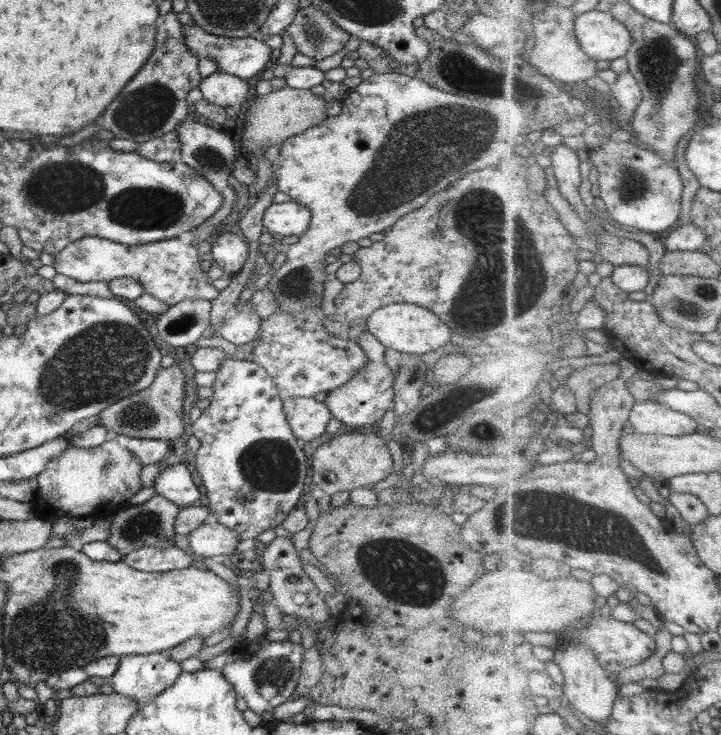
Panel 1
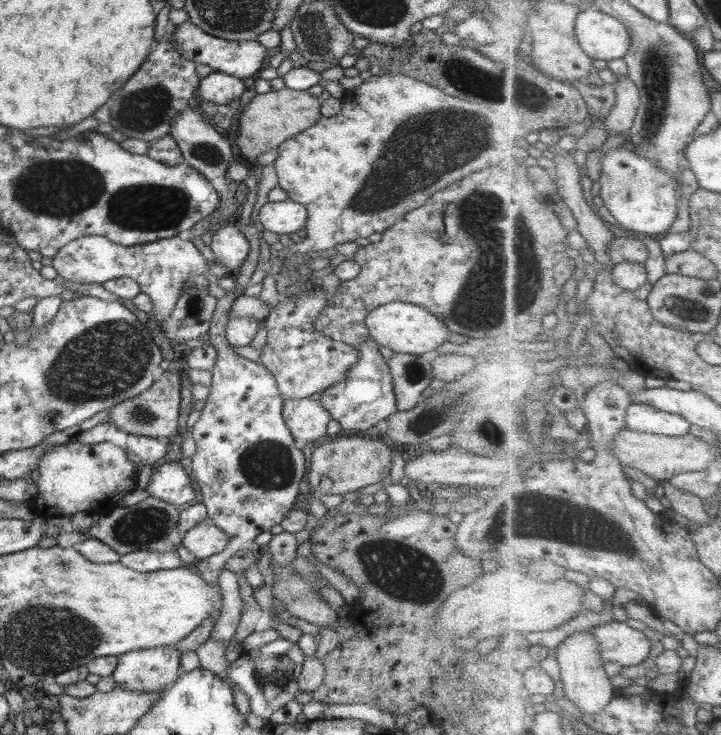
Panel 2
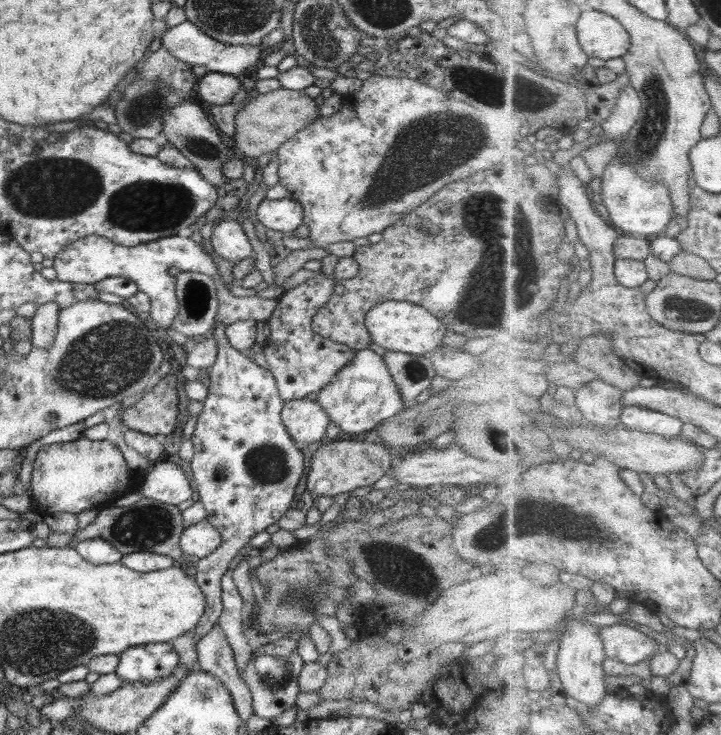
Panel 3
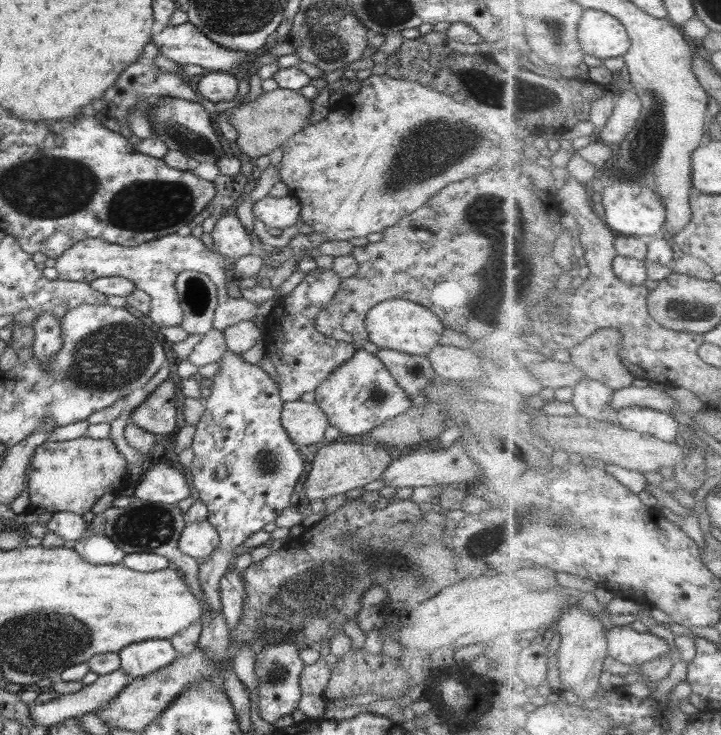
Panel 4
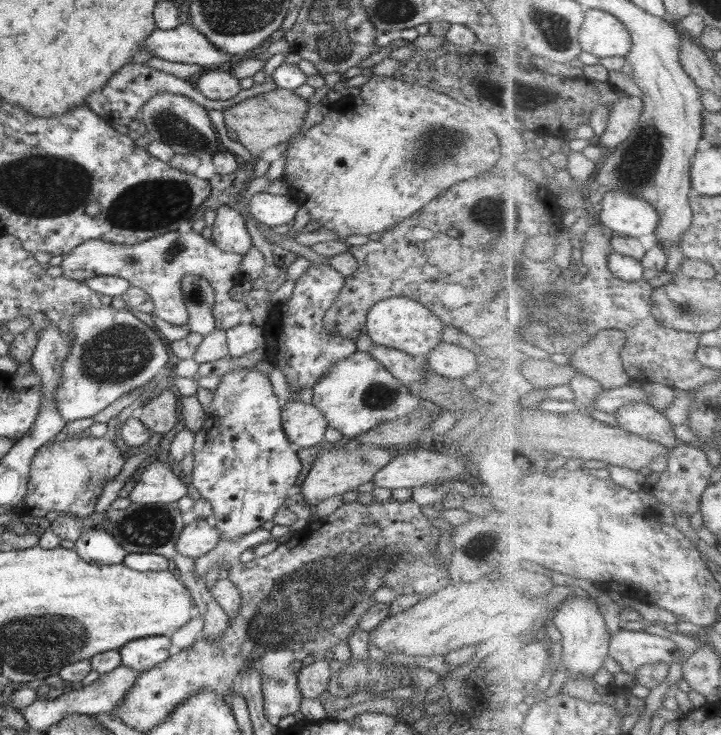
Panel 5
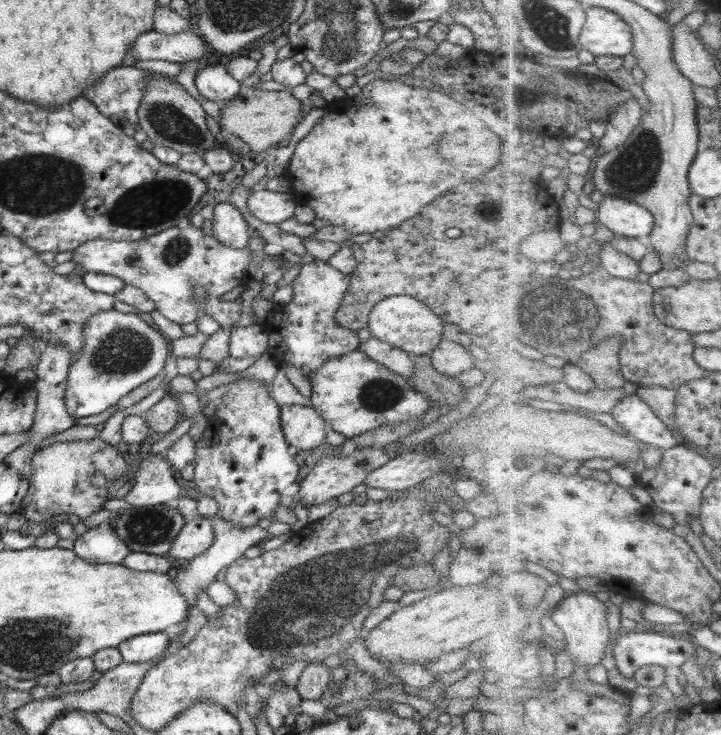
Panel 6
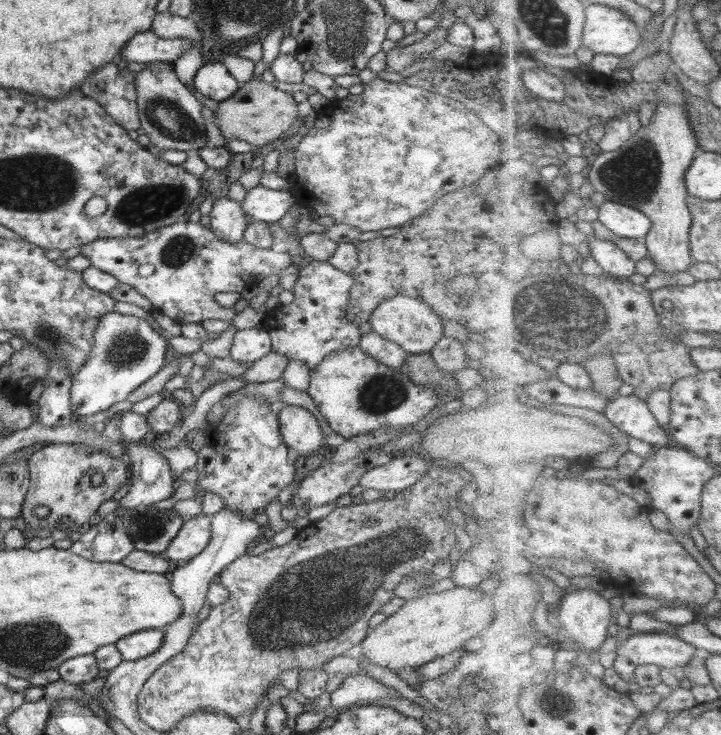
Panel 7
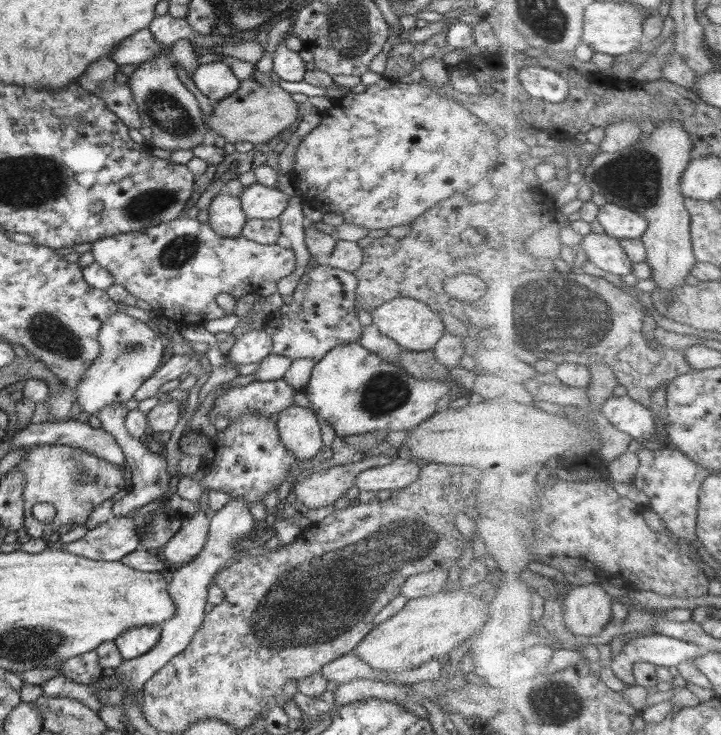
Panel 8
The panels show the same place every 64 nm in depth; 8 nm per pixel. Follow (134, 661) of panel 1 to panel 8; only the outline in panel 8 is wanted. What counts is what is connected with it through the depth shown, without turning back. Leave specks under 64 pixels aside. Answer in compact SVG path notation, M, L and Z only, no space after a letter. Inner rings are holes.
M160 624L156 626L136 626L124 630L116 640L113 640L122 655L124 661L132 660L146 654L148 650L154 648L160 640Z

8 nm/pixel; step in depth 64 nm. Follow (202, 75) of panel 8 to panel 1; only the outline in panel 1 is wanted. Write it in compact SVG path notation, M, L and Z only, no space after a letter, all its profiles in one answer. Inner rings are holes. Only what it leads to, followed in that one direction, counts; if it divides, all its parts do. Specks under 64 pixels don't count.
M220 70L203 78L198 88L202 91L203 100L224 109L231 106L236 110L245 102L250 90L247 81Z

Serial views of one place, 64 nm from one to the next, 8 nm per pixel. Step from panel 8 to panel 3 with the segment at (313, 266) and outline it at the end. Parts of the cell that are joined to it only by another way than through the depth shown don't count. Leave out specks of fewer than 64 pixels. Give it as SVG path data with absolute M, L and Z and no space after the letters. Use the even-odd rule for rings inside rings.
M321 272L315 278L285 291L278 299L278 305L267 321L270 336L264 346L267 370L277 383L282 400L306 399L311 393L318 393L336 377L346 364L354 360L357 351L346 344L334 343L311 329L313 317L330 300L336 285L336 278Z

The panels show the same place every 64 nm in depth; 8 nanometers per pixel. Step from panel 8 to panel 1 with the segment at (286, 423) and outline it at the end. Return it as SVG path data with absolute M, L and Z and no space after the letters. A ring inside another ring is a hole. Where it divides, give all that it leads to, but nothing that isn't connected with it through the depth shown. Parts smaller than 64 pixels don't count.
M314 398L283 399L286 420L297 439L312 441L326 433L332 413L326 403Z

